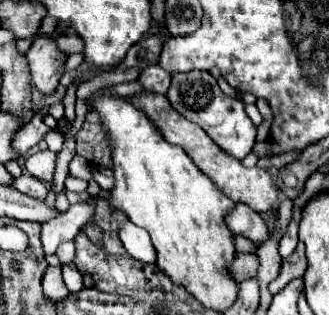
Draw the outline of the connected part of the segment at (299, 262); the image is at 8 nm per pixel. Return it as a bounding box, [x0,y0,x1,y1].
[268,241,306,295]

